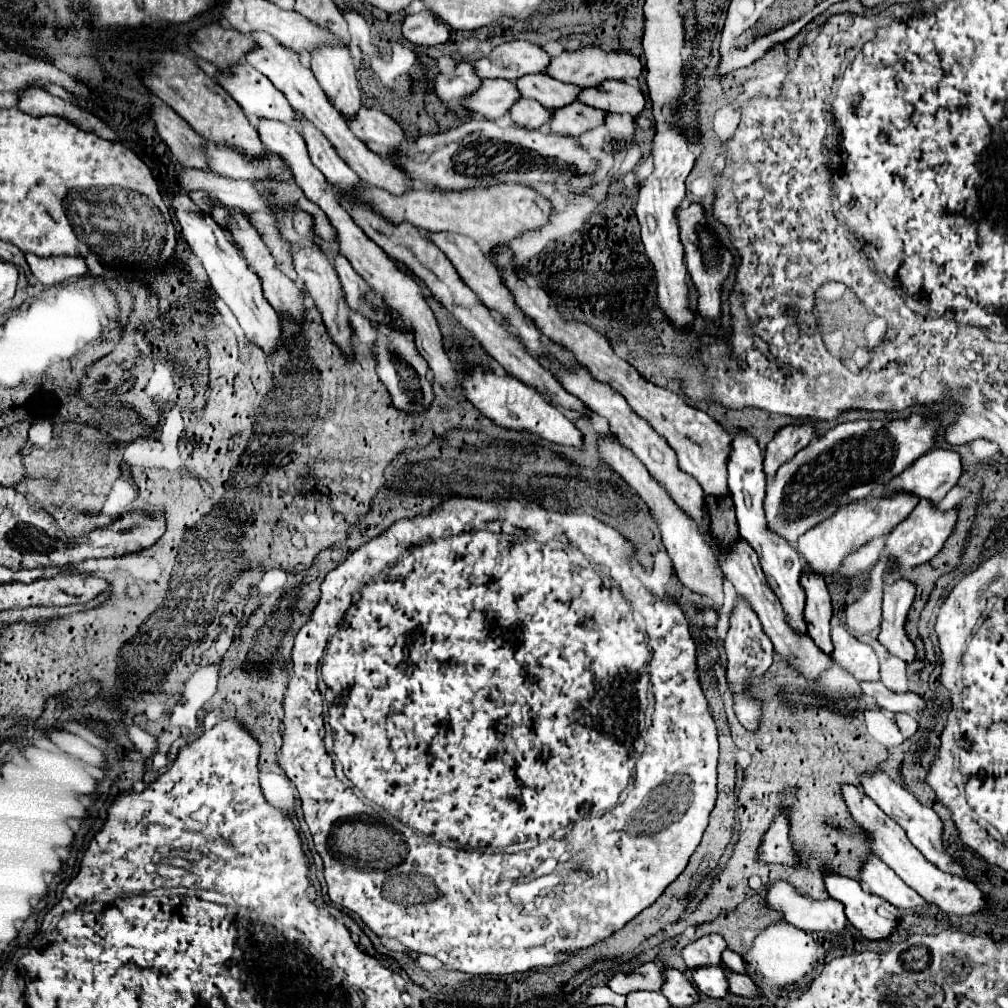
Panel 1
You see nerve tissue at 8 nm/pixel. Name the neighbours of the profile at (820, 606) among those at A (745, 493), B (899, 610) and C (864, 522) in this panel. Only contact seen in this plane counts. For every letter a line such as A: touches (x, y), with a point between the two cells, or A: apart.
A: touches (805, 599)
B: apart
C: touches (813, 571)

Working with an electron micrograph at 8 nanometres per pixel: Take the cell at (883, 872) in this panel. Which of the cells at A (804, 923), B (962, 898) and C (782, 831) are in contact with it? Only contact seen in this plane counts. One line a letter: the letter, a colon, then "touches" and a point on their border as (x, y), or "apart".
A: apart
B: touches (900, 877)
C: apart

